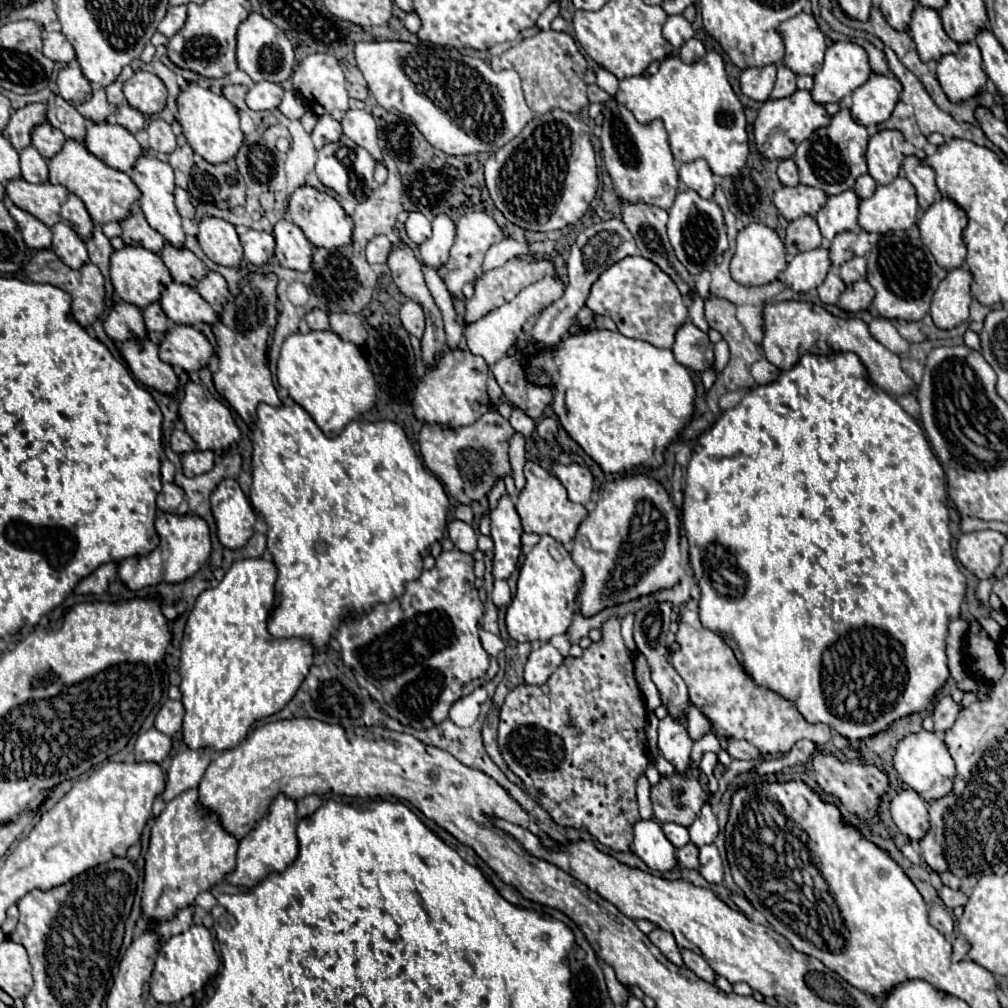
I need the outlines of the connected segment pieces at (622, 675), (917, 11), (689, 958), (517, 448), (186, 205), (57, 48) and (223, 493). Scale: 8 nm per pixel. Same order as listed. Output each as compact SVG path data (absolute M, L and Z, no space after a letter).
M611 616L609 620L603 622L601 626L601 640L591 644L581 658L565 658L563 664L551 674L551 678L541 684L541 686L529 686L529 684L521 684L521 686L515 686L503 706L501 706L501 722L499 722L499 750L501 750L501 756L505 760L505 764L509 766L511 772L515 772L523 784L525 784L525 790L529 792L529 796L539 802L549 814L551 818L559 824L559 826L575 826L575 828L587 828L601 844L609 846L611 850L617 850L617 852L625 852L629 850L631 846L631 824L635 824L635 820L639 820L639 806L637 806L637 796L635 796L635 780L641 772L645 772L645 766L647 766L647 754L645 754L645 732L643 732L643 726L645 726L645 720L647 720L647 714L645 714L645 702L643 702L643 694L639 690L639 684L635 680L635 672L633 672L633 654L631 650L625 646L623 638L621 638L621 618L619 616Z
M915 4L913 8L909 32L923 62L939 60L943 52L955 52L955 48L959 48L957 42L945 34L939 12L921 4Z
M681 950L681 954L683 954L685 966L687 966L691 972L695 972L701 980L705 980L705 982L709 982L709 984L715 984L715 972L713 972L713 968L711 968L699 954L695 954L695 952L691 952L691 950Z
M515 434L511 438L511 444L509 444L509 460L511 460L511 466L513 466L513 480L515 480L515 486L517 490L523 488L525 484L525 476L523 476L523 466L525 466L525 438L521 434Z
M175 188L175 206L183 218L195 218L195 208L191 204L191 198L183 188Z
M43 30L43 54L53 62L67 64L75 58L75 50L71 42L61 32L47 32Z
M225 478L211 494L211 508L217 522L219 542L227 548L241 548L253 536L257 512L233 478Z

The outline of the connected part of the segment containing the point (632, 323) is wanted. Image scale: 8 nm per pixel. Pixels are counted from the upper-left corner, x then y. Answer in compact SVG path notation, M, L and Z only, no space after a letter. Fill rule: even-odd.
M627 256L607 268L593 284L587 306L595 314L611 318L621 334L647 340L659 348L671 348L677 330L689 320L689 310L675 282L655 268L651 260L643 260L643 256Z

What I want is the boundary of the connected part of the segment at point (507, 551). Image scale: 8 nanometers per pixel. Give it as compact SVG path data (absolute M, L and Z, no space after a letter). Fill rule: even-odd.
M505 494L501 496L497 508L491 512L491 540L495 544L495 550L493 550L495 554L493 556L493 578L495 580L507 580L517 570L517 562L521 556L521 534L523 534L523 528L521 528L519 514L515 510L513 500Z

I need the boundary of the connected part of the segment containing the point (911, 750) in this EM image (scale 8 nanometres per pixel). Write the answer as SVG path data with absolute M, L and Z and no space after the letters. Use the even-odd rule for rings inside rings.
M921 730L917 734L907 734L903 740L899 740L895 756L893 756L893 766L899 772L899 778L925 800L937 800L945 796L947 792L951 792L953 788L955 762L945 742L935 732Z

